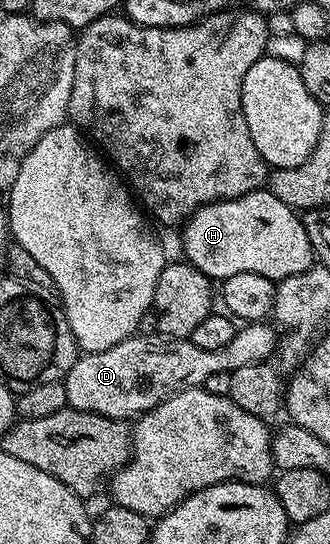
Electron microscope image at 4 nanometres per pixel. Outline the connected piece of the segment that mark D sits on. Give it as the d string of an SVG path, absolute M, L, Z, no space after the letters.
M270 322L247 323L239 327L232 342L220 346L220 350L200 350L200 346L188 338L135 334L124 342L116 342L116 346L108 350L79 355L64 378L66 403L88 414L129 421L152 410L176 392L203 387L211 374L231 373L240 370L240 366L269 361L280 344L280 336L278 340L273 327L275 325Z

